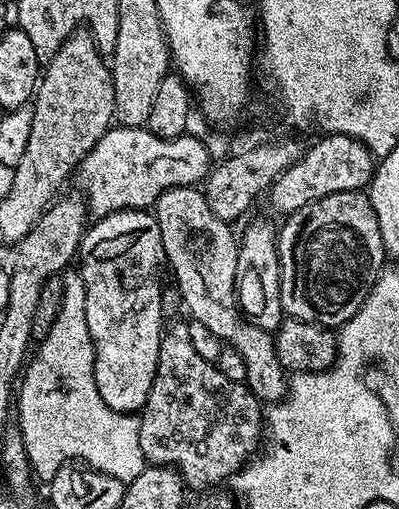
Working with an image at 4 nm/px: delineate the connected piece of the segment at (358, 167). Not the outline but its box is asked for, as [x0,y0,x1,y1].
[266,130,374,218]

